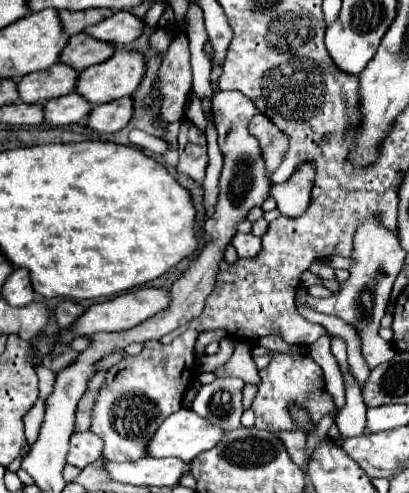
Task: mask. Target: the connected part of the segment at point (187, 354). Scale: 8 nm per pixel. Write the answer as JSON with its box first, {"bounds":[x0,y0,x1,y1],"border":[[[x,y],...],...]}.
{"bounds":[90,330,196,460],"border":[[[186,330],[168,346],[160,344],[158,340],[146,342],[138,356],[124,356],[106,372],[106,380],[92,408],[90,424],[90,432],[104,440],[102,456],[106,460],[142,458],[148,440],[158,430],[160,422],[182,408],[182,396],[188,390],[194,374],[196,338],[196,330]]]}

